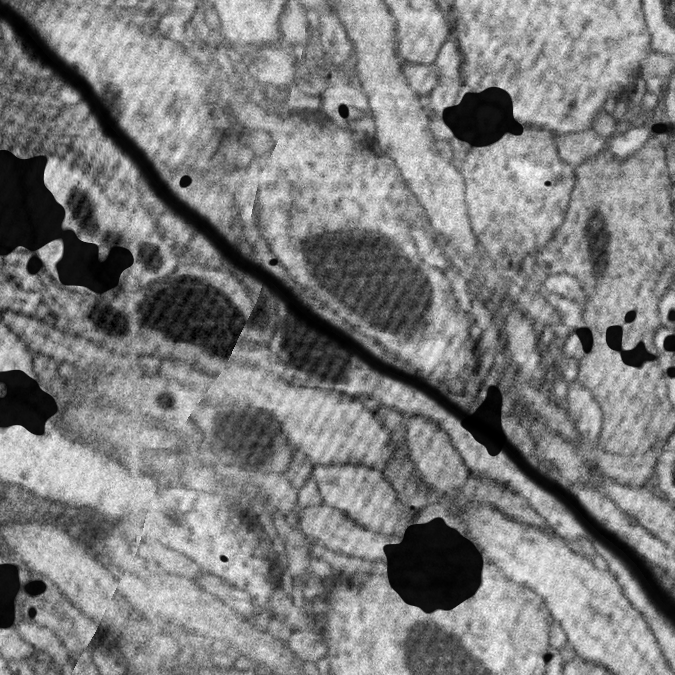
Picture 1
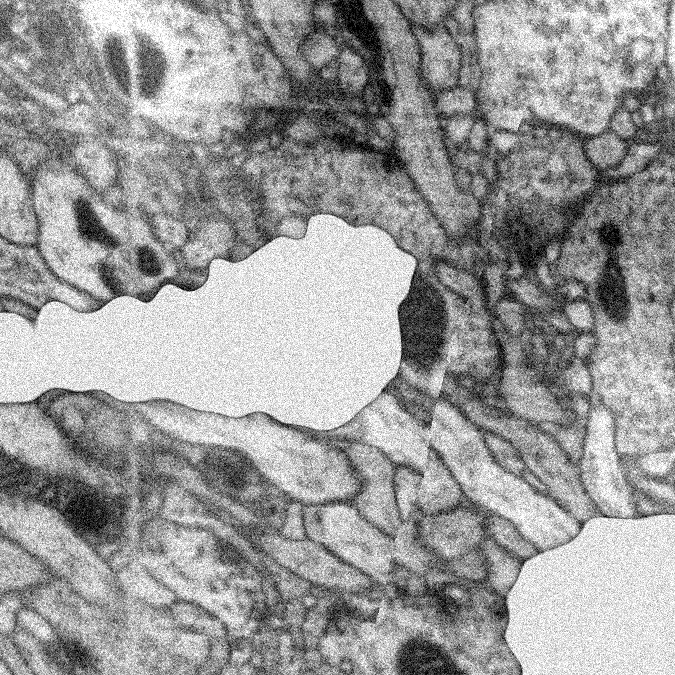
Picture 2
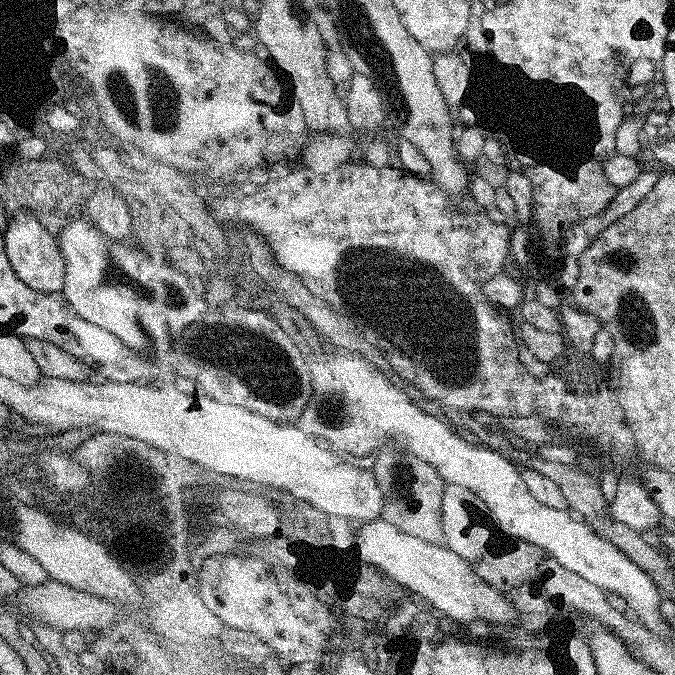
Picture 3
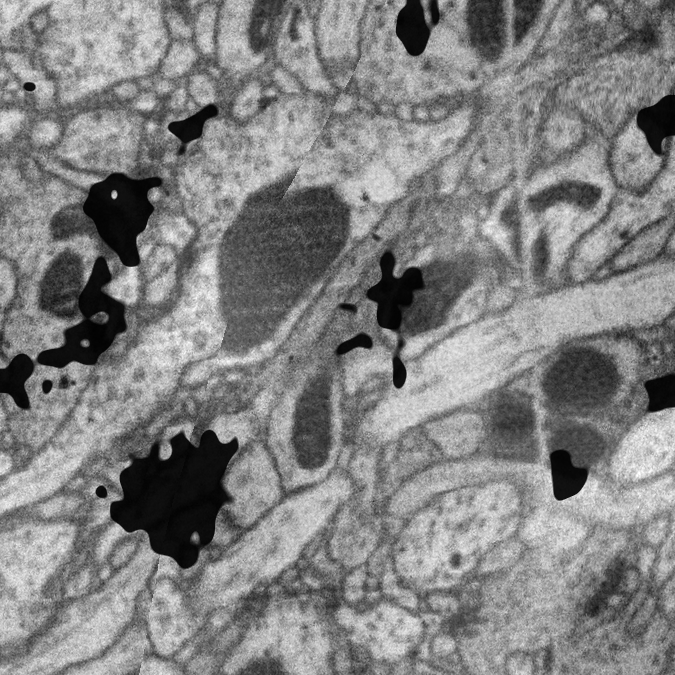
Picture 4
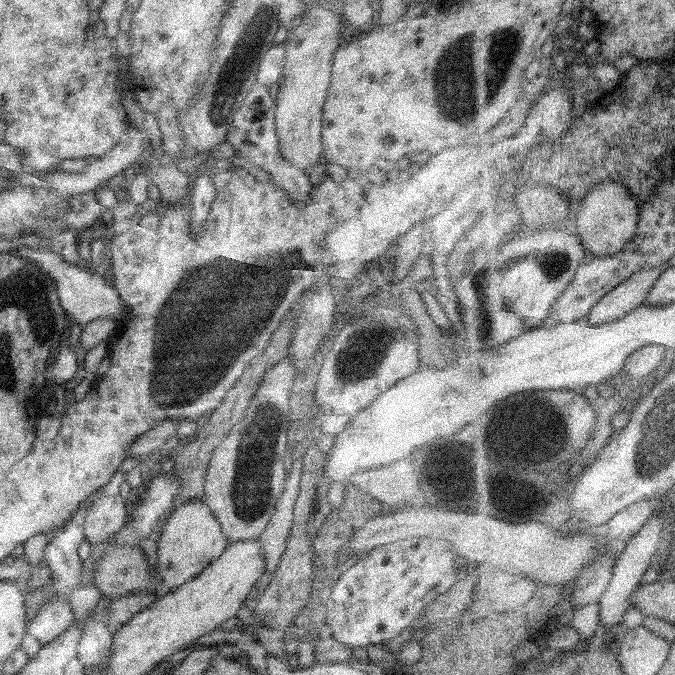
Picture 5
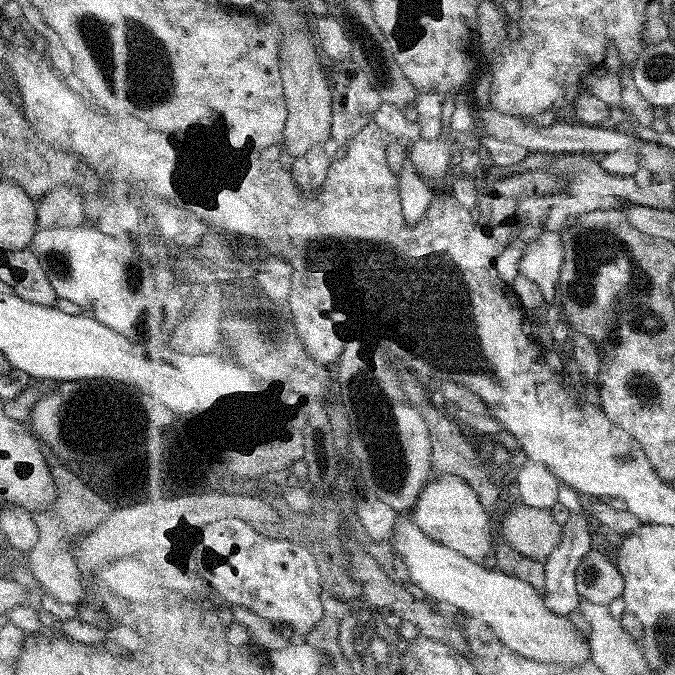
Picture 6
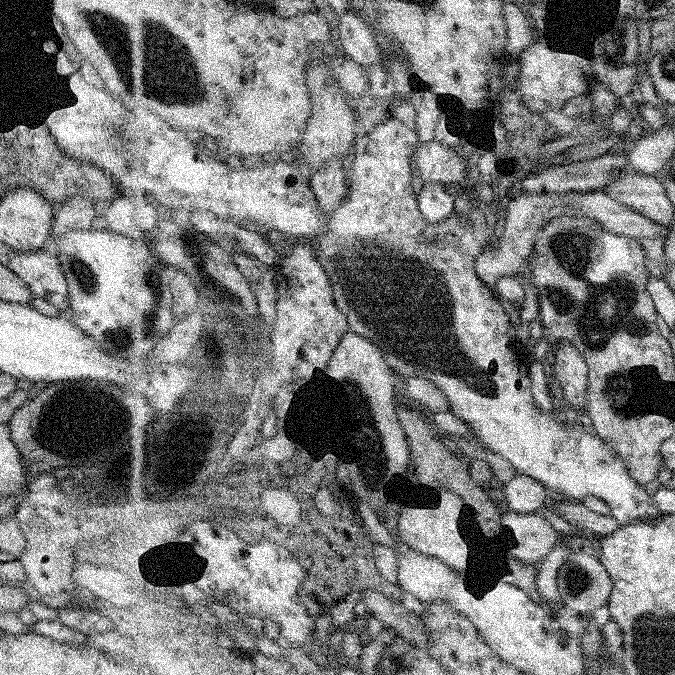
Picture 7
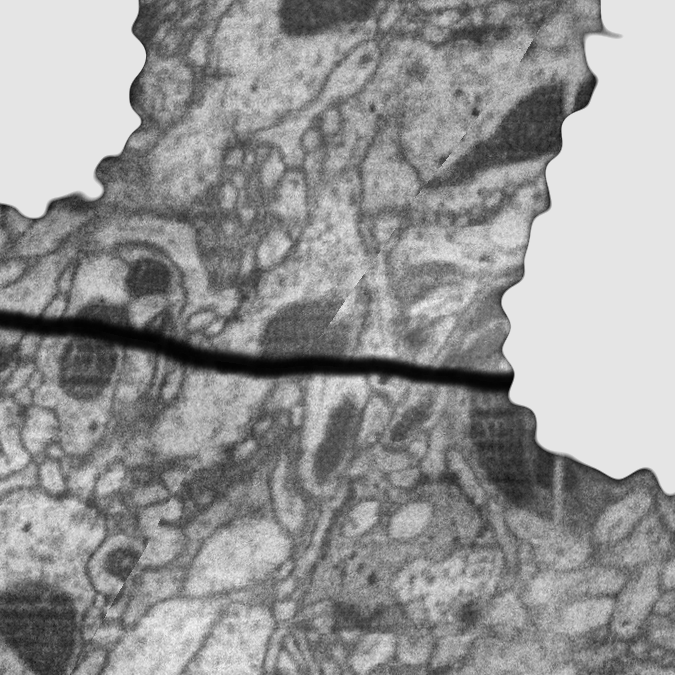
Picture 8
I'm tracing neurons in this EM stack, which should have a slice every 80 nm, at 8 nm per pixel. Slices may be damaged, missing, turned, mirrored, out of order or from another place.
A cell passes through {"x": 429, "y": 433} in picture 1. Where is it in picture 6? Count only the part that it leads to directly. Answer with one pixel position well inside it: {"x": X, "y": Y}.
{"x": 450, "y": 512}

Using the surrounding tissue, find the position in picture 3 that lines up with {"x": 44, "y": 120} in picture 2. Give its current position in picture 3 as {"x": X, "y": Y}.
{"x": 58, "y": 162}

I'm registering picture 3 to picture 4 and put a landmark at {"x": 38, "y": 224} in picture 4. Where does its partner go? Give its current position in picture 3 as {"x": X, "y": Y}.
{"x": 652, "y": 259}

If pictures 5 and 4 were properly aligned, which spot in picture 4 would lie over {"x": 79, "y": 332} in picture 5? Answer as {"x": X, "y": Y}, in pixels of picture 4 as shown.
{"x": 144, "y": 259}

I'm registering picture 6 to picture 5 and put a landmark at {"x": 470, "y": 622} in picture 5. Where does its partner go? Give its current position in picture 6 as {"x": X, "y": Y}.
{"x": 175, "y": 607}

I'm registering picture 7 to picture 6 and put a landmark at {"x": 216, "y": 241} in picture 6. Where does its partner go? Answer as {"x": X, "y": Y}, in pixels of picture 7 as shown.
{"x": 234, "y": 238}

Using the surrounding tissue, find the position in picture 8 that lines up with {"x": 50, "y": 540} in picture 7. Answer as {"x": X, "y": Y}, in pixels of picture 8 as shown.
{"x": 641, "y": 569}

